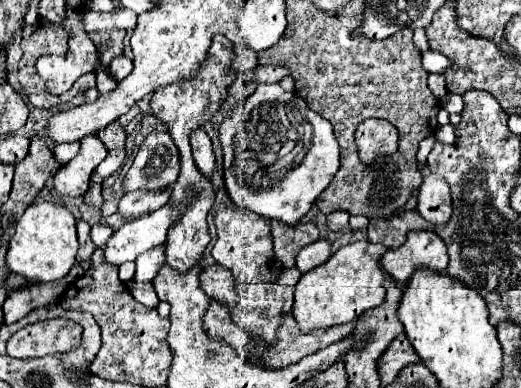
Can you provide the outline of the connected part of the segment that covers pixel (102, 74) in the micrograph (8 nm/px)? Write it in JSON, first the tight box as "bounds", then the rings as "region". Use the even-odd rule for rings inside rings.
{"bounds":[95,66,117,96],"region":[[[97,66],[95,74],[97,74],[97,90],[99,90],[99,94],[105,96],[107,92],[113,92],[117,80],[115,80],[113,76],[109,76],[109,74],[103,70],[103,66]]]}

